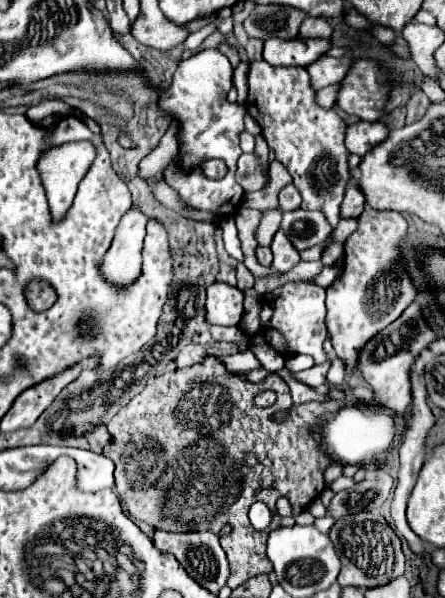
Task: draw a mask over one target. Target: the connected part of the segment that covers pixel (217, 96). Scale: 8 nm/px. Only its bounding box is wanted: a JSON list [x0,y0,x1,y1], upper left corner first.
[155,48,247,216]

